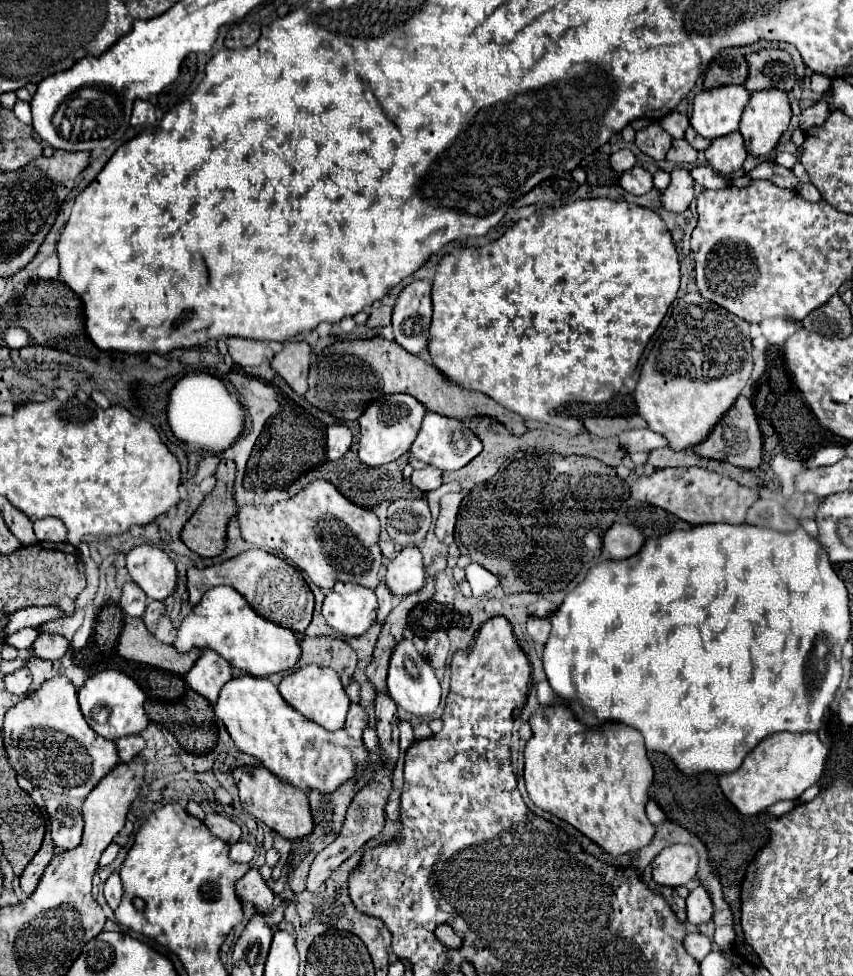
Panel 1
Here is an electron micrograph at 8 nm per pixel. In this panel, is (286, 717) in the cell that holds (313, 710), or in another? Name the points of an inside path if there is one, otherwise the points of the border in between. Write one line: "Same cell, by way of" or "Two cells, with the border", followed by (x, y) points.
Two cells, with the border (278, 687), (282, 698), (296, 712), (302, 714), (304, 718), (315, 722), (325, 731), (337, 732), (344, 727), (351, 703)

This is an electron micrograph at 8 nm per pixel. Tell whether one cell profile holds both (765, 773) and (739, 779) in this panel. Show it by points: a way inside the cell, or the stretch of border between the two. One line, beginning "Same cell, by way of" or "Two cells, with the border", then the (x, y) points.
Same cell, by way of (766, 772), (768, 777)

